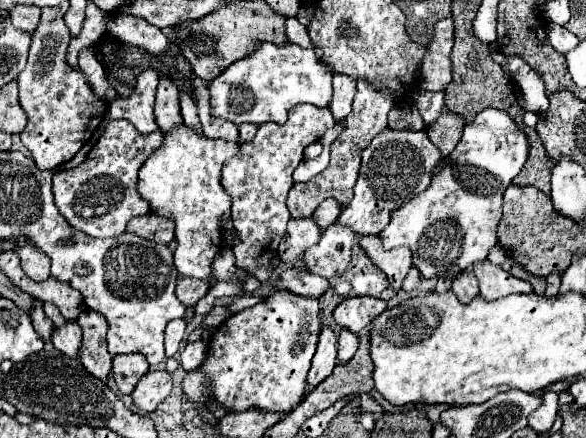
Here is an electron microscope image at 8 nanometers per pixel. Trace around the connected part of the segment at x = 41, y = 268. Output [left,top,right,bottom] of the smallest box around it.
[17,244,49,280]

